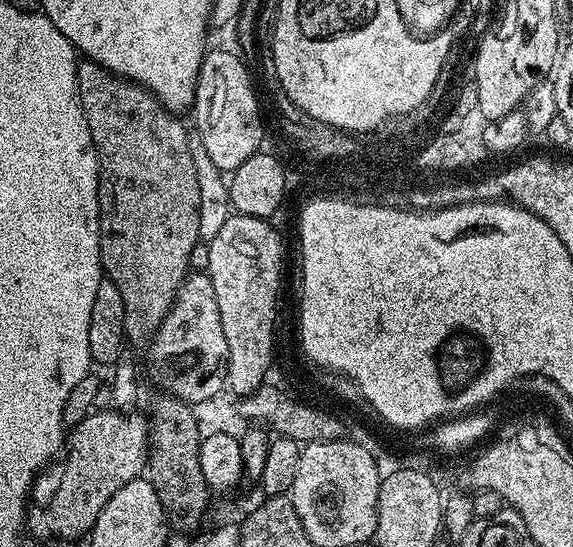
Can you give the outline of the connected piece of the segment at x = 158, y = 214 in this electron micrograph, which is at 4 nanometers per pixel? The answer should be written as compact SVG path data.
M83 61L75 68L75 82L79 105L83 108L83 116L89 125L91 140L97 153L99 162L99 260L103 266L103 274L117 285L117 293L121 293L121 305L125 305L125 325L123 330L126 338L135 343L146 344L149 336L159 326L161 320L167 316L169 309L175 303L175 293L179 290L184 279L189 274L189 257L195 246L201 241L198 231L198 206L200 204L200 190L197 185L197 170L194 169L192 154L189 153L187 140L188 128L178 114L168 111L166 105L158 99L152 91L146 91L140 83L125 79L122 75L114 75L101 65L90 61Z

